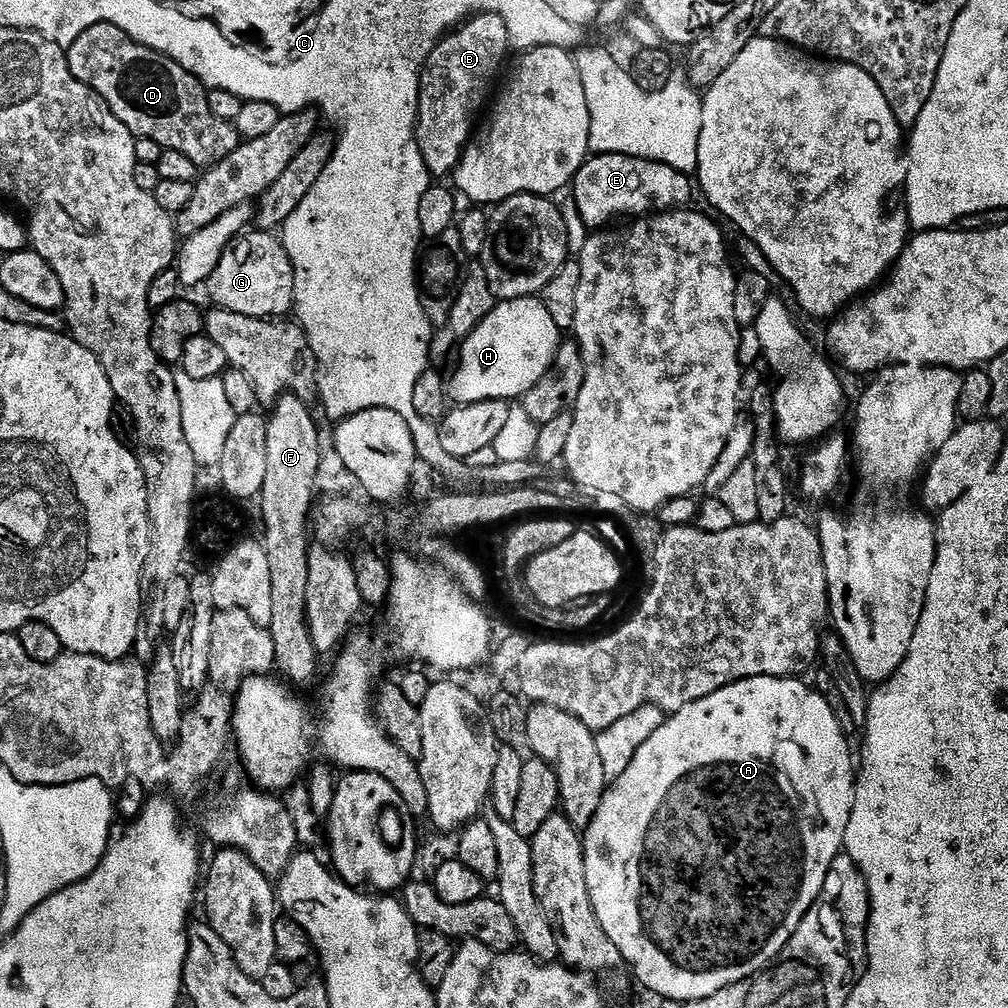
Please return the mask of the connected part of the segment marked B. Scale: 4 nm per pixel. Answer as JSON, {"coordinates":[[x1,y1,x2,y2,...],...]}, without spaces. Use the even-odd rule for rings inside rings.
{"coordinates":[[481,12,449,32,428,55,428,61,420,72,416,141,429,177,451,177,455,173,464,149,468,147,474,129,501,79,500,71,504,68,508,52,510,45,504,19,493,12]]}

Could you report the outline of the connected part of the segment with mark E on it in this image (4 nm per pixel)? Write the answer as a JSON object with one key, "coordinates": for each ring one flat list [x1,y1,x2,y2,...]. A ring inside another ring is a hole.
{"coordinates":[[602,152,589,155,570,185,570,196,589,230,604,230,619,216,647,218,661,212,683,209,692,200,694,180,689,173,674,170,657,160]]}

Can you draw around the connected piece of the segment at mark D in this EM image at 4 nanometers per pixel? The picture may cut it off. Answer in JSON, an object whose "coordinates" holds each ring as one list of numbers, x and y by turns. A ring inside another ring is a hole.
{"coordinates":[[95,24,90,26,67,48,68,65,74,74,87,88,100,95,110,106,110,110,122,121,132,135,144,137,158,142,165,150,178,150,178,154,186,154,190,162,194,162,202,170,207,170,222,162,241,144,240,135,235,124,222,122,222,118,214,118,208,101,209,89,200,83,194,74,182,70,178,62,168,56,140,44,130,38,118,26,113,24]]}

